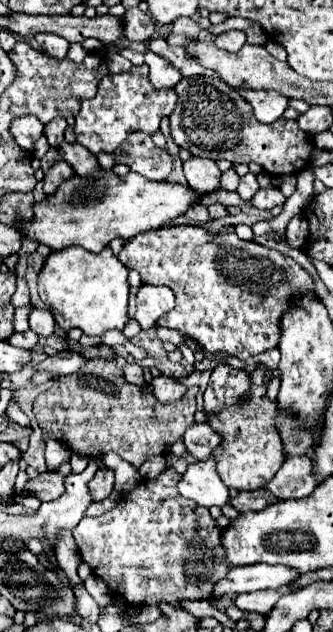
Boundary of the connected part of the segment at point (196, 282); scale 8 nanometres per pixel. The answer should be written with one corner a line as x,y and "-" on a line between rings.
164,226
142,232
122,246
118,260
140,274
142,284
168,286
176,296
176,306
158,320
158,326
178,330
190,340
202,344
206,352
226,352
240,360
274,348
280,340
280,316
290,308
292,300
304,292
314,292
314,282
308,272
290,256
270,250
250,240
240,240
236,234
212,234
202,226

